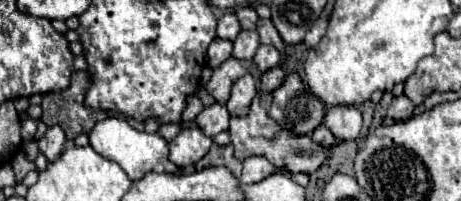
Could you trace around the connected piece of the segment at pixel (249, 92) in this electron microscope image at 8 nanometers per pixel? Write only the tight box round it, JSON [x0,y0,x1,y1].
[226,74,256,116]

